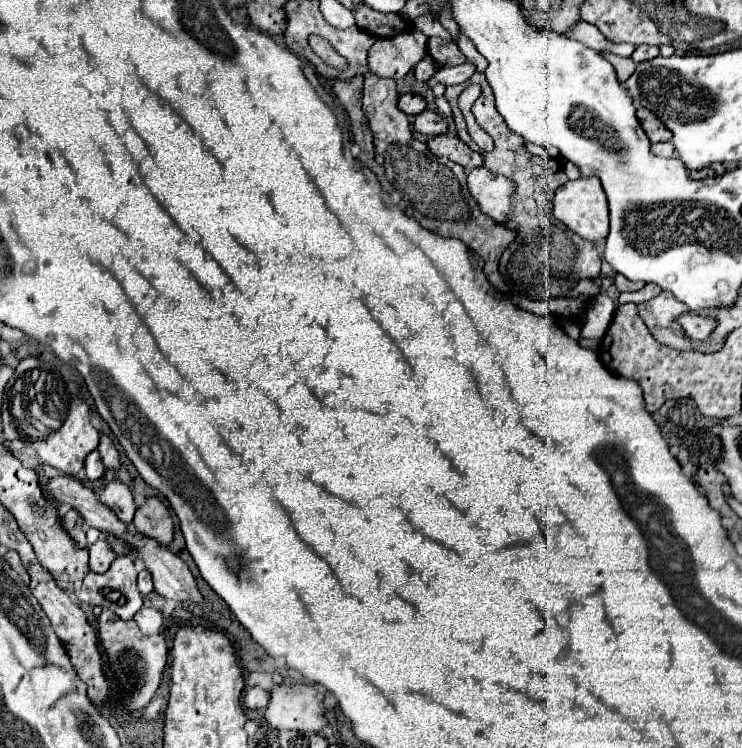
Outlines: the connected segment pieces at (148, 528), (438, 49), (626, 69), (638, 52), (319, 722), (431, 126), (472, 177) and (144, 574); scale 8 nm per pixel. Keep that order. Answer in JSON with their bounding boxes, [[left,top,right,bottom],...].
[[135,496,173,544],[427,38,467,68],[603,52,635,84],[631,44,659,62],[265,684,329,732],[411,110,447,136],[467,168,515,222],[137,570,153,594]]

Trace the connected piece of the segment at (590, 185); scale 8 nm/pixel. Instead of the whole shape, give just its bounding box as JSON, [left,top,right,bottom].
[555,176,609,242]

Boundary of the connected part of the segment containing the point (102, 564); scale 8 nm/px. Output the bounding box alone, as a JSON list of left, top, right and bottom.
[89,538,117,572]

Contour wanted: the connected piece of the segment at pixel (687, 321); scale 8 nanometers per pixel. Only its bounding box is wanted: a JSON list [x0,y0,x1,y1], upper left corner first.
[679,314,715,340]

